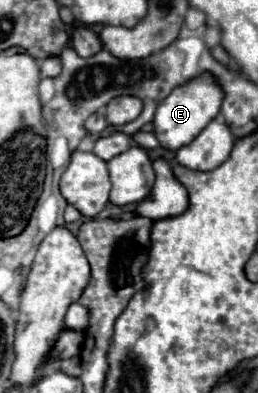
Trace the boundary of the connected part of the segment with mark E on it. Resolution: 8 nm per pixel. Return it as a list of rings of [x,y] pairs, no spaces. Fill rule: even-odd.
[[[202,73],[200,77],[176,87],[156,109],[154,115],[154,133],[162,147],[166,149],[180,149],[188,145],[216,115],[222,107],[222,89],[214,85],[214,77],[210,73]]]

